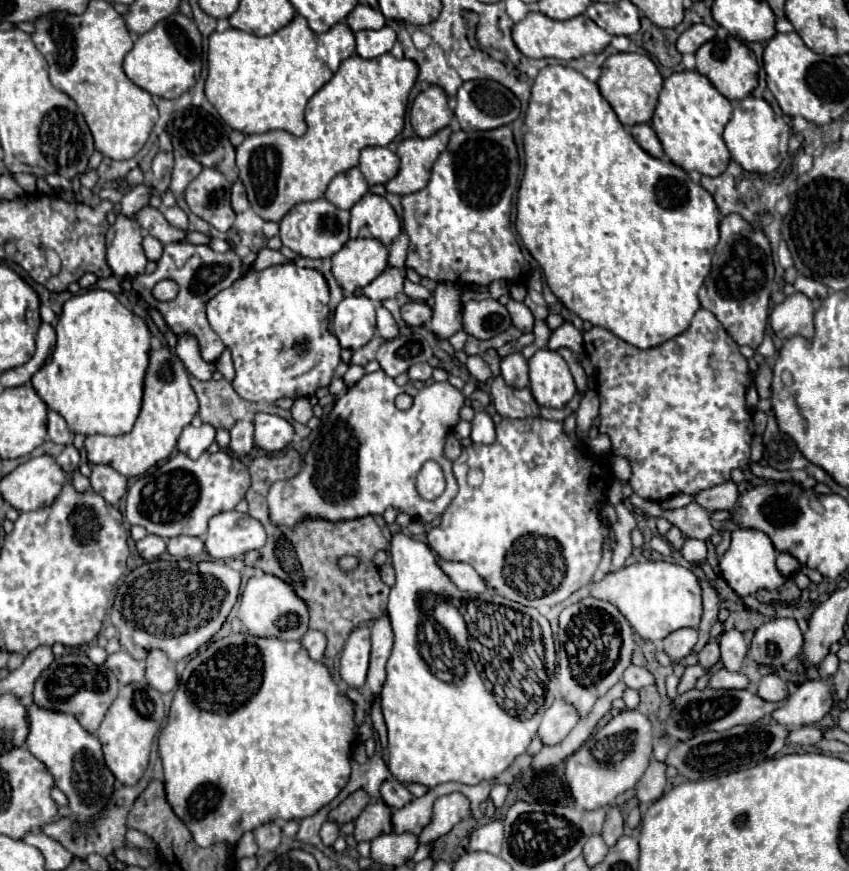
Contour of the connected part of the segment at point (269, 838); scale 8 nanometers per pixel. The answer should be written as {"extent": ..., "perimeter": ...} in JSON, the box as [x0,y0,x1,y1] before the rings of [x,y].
{"extent":[254,822,282,852],"perimeter":[[[268,822],[254,830],[254,840],[256,840],[260,852],[276,850],[280,846],[280,838],[282,838],[282,830],[276,822]]]}

